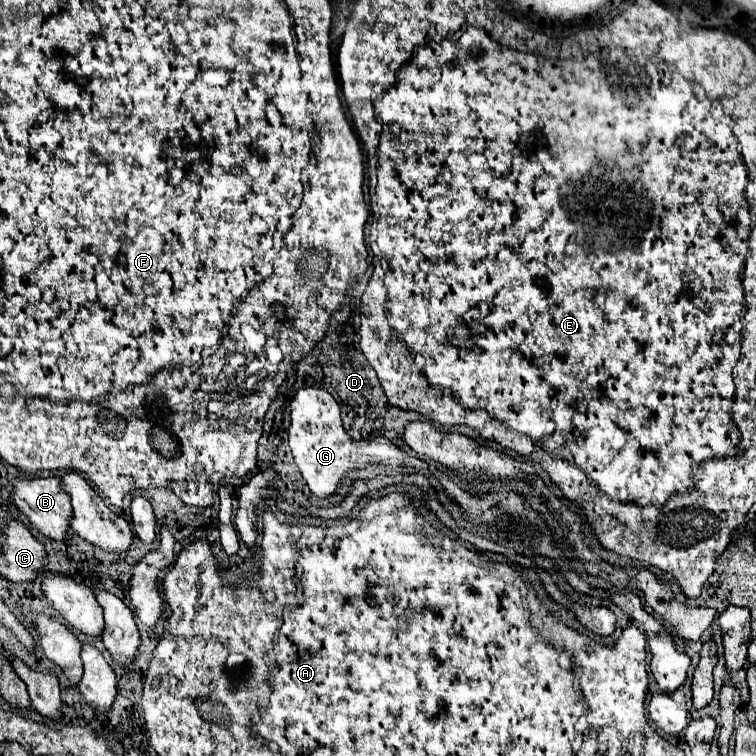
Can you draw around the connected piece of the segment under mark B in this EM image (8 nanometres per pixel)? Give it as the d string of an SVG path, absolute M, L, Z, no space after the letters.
M21 476L15 480L15 504L31 520L31 524L47 538L67 542L69 540L69 522L73 516L71 500L61 488L61 478L27 478Z

